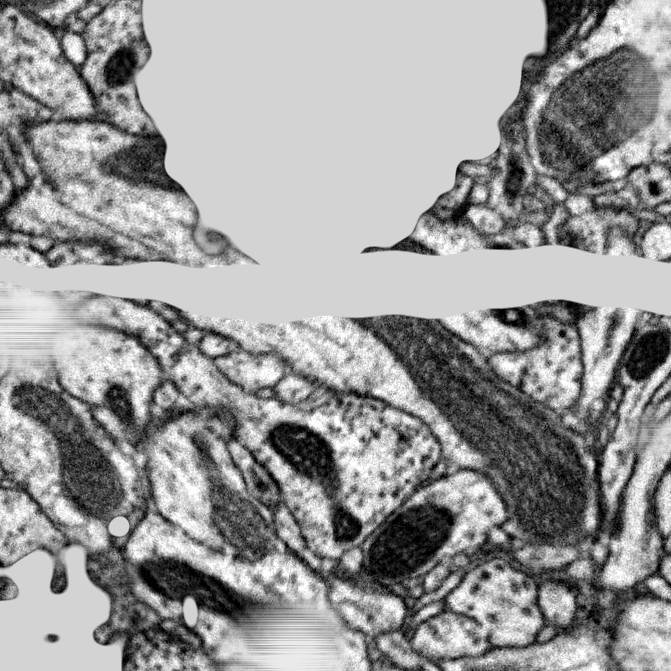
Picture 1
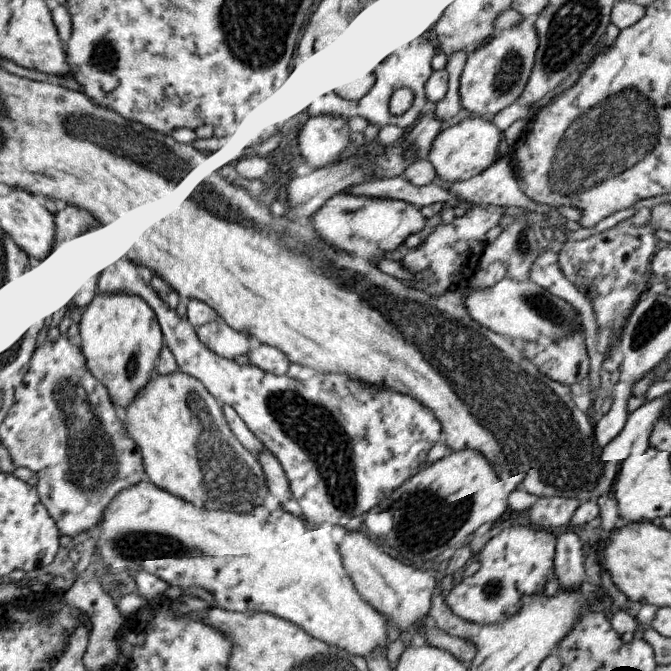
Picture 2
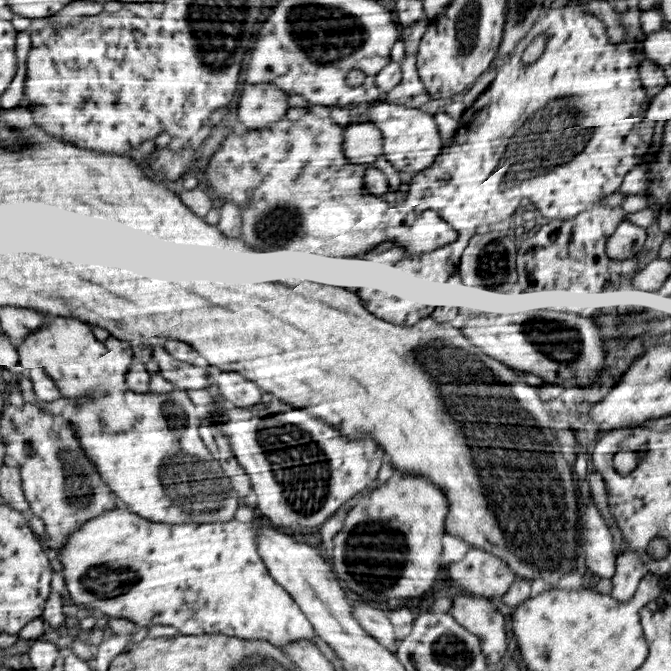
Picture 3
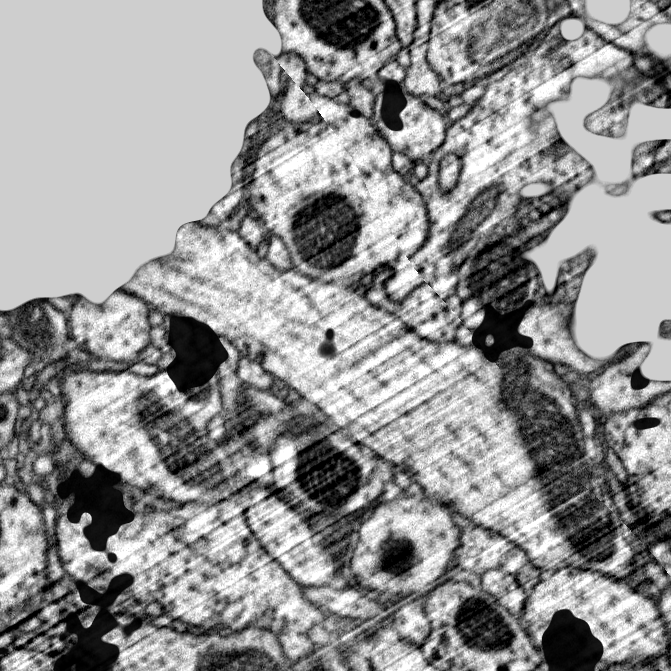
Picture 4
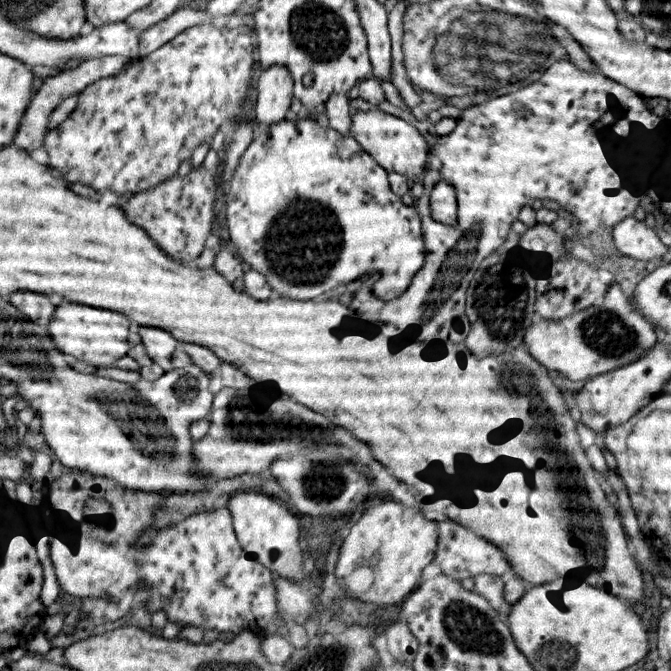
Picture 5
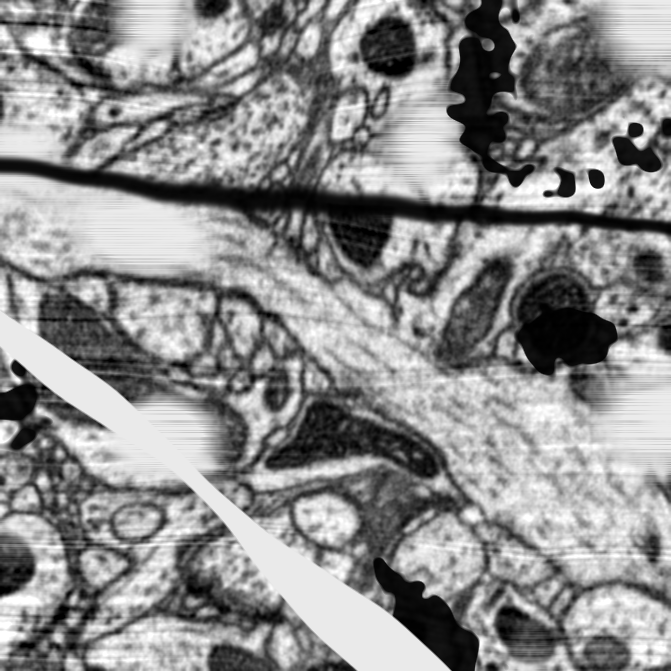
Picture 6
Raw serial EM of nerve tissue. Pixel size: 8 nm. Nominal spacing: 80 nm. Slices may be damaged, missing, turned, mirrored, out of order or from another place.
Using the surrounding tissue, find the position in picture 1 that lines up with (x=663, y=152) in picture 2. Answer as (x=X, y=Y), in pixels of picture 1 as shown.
(x=652, y=123)

